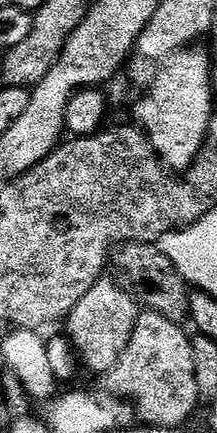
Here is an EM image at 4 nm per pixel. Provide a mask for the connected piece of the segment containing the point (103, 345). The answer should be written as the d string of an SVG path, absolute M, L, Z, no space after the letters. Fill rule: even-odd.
M100 279L76 303L76 307L65 318L65 336L73 345L74 352L80 358L81 364L87 365L92 372L104 375L116 367L120 355L128 347L132 339L132 331L138 322L140 305L137 300L125 288L121 289L114 281Z

